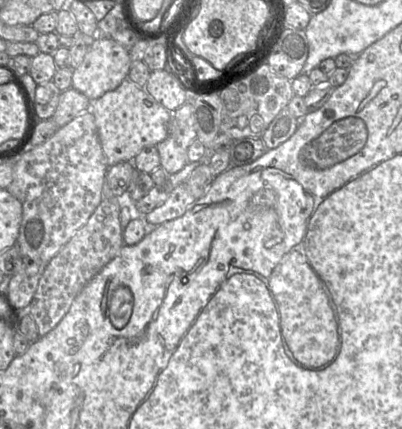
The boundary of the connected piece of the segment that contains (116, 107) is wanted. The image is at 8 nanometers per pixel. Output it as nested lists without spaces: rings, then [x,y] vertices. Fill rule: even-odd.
[[[128,78],[117,88],[91,101],[92,112],[98,130],[98,137],[108,168],[119,162],[132,162],[146,146],[156,146],[169,132],[171,112],[155,101],[145,90]]]

